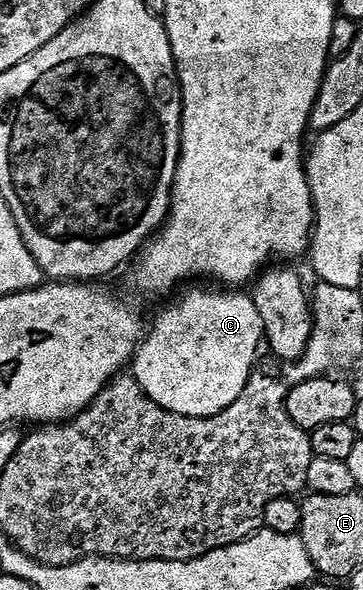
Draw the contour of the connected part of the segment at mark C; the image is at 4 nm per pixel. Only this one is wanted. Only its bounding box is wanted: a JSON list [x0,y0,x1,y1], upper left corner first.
[133,285,264,419]

